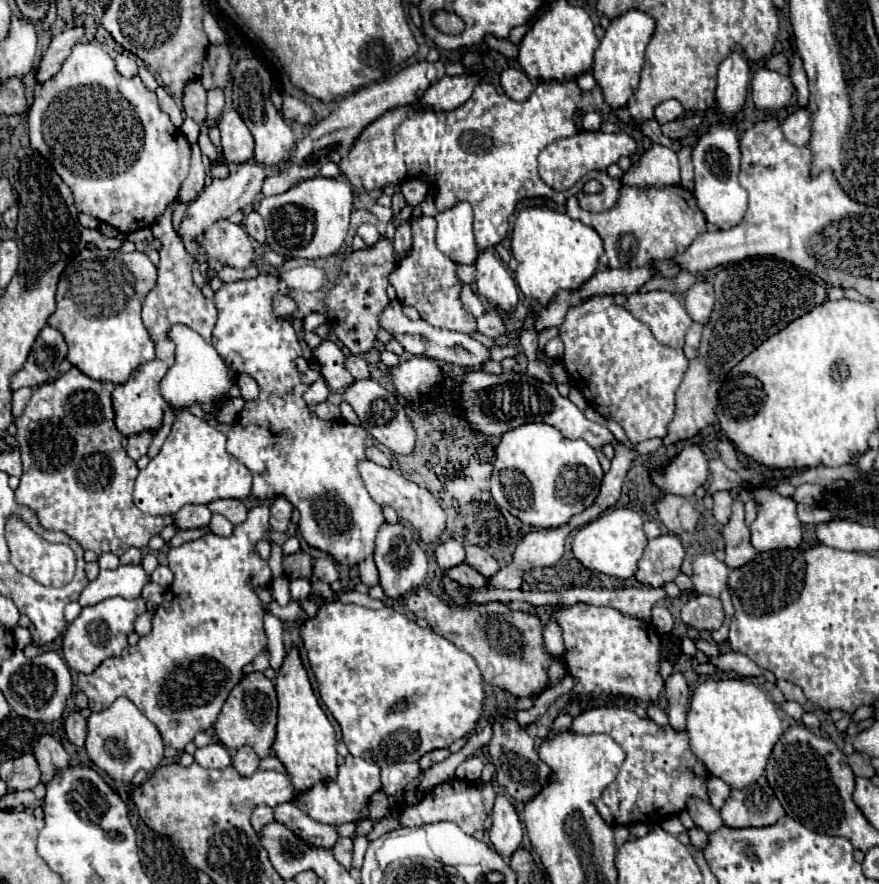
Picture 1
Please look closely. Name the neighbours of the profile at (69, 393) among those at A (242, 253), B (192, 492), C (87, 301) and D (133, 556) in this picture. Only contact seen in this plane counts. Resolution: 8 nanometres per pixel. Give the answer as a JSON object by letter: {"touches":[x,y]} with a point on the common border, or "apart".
{"A":"apart","B":{"touches":[138,507]},"C":{"touches":[90,376]},"D":{"touches":[131,546]}}

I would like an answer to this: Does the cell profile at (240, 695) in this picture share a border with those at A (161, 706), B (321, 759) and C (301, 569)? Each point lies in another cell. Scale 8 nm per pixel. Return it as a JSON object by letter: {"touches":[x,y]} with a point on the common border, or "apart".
{"A":{"touches":[225,700]},"B":{"touches":[277,717]},"C":"apart"}

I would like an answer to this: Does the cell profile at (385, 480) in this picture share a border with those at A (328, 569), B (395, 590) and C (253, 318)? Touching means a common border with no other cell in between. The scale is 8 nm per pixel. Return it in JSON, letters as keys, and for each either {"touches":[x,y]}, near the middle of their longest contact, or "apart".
{"A":"apart","B":{"touches":[413,529]},"C":{"touches":[364,483]}}

